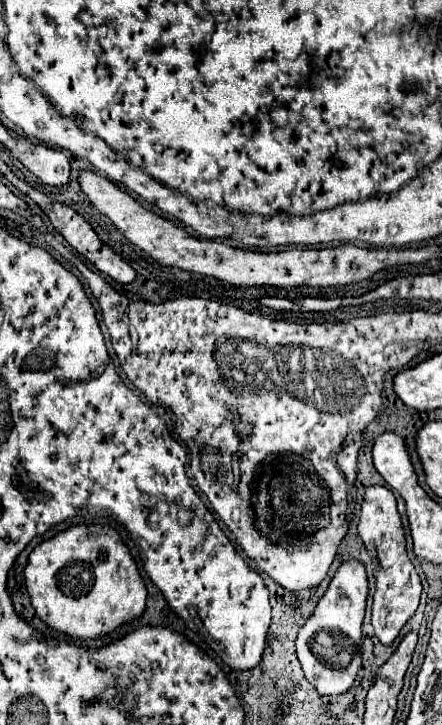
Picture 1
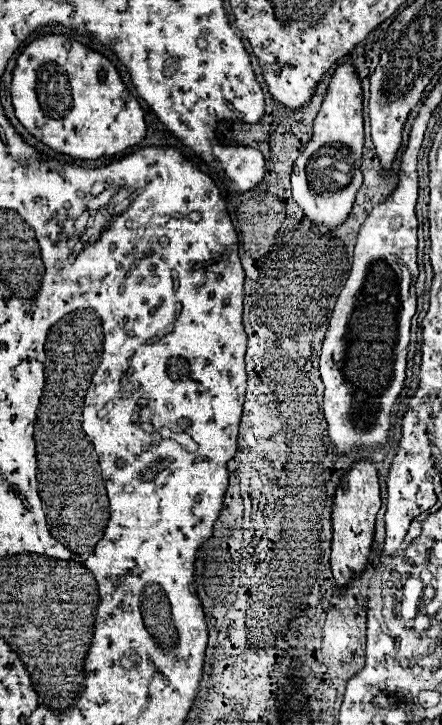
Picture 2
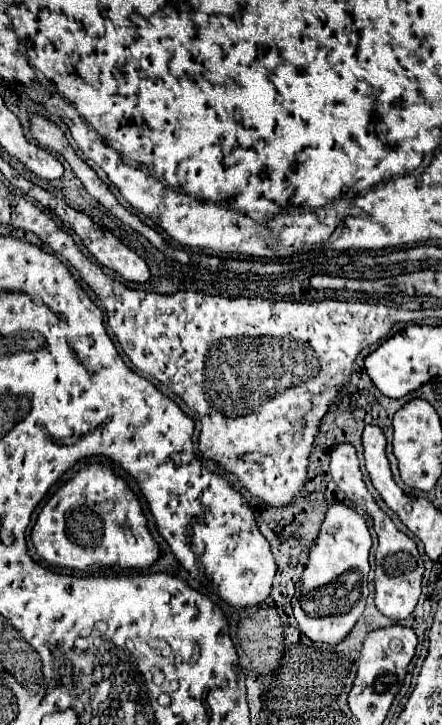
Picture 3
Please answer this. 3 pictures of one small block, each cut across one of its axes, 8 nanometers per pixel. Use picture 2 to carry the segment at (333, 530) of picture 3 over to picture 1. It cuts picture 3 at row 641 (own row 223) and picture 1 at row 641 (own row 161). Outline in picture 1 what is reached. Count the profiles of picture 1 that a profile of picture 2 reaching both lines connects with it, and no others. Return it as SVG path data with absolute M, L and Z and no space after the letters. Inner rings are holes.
M358 560L344 562L334 574L326 594L320 598L314 614L308 618L296 638L296 654L304 676L312 682L320 696L340 696L354 686L358 670L362 668L360 636L366 610L366 594L368 578L364 564Z

